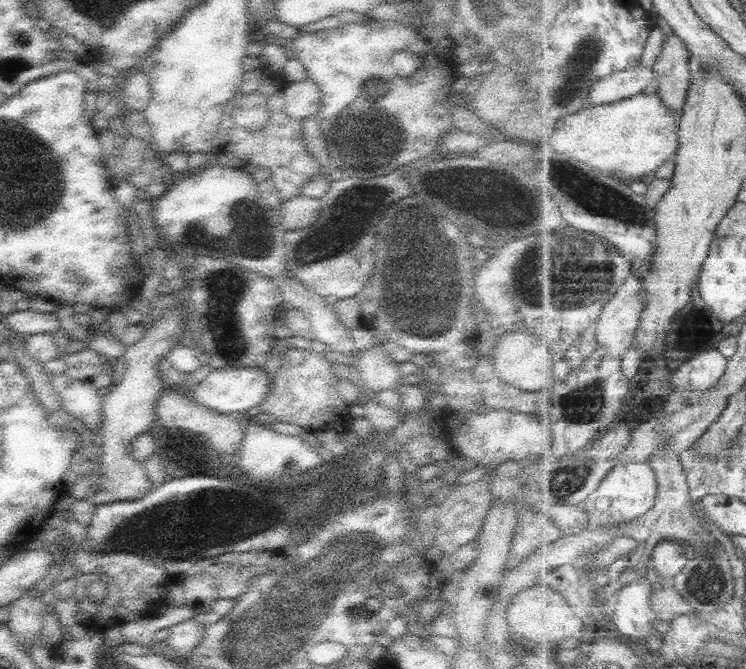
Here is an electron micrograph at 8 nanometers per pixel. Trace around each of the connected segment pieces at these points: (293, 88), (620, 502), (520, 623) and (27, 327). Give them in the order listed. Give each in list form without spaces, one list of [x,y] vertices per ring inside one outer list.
[[[310,77],[289,83],[284,94],[286,110],[292,118],[305,121],[310,116],[319,114],[321,90]]]
[[[629,462],[616,465],[602,481],[602,484],[589,496],[587,514],[593,524],[619,526],[629,523],[650,512],[657,503],[660,481],[651,463]]]
[[[532,584],[520,591],[510,601],[507,609],[509,628],[534,642],[540,642],[540,640],[558,642],[558,640],[564,640],[570,636],[578,636],[582,632],[582,622],[572,606],[566,602],[566,598],[560,592],[552,590],[550,586],[540,588],[540,586]]]
[[[38,309],[16,310],[6,318],[7,328],[13,333],[31,334],[53,333],[62,322],[54,311],[40,312]]]

